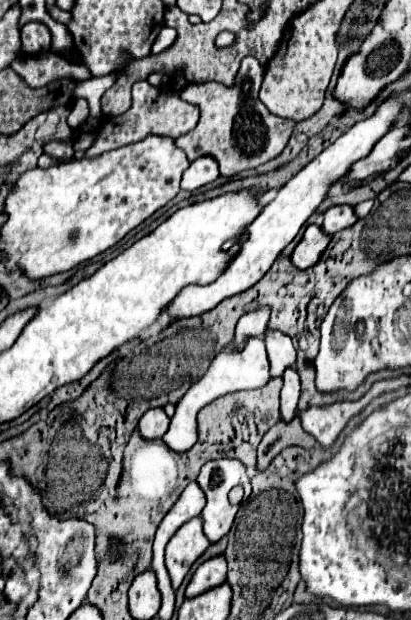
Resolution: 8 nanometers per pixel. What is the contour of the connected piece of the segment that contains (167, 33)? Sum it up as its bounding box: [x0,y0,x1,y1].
[151,26,177,52]

